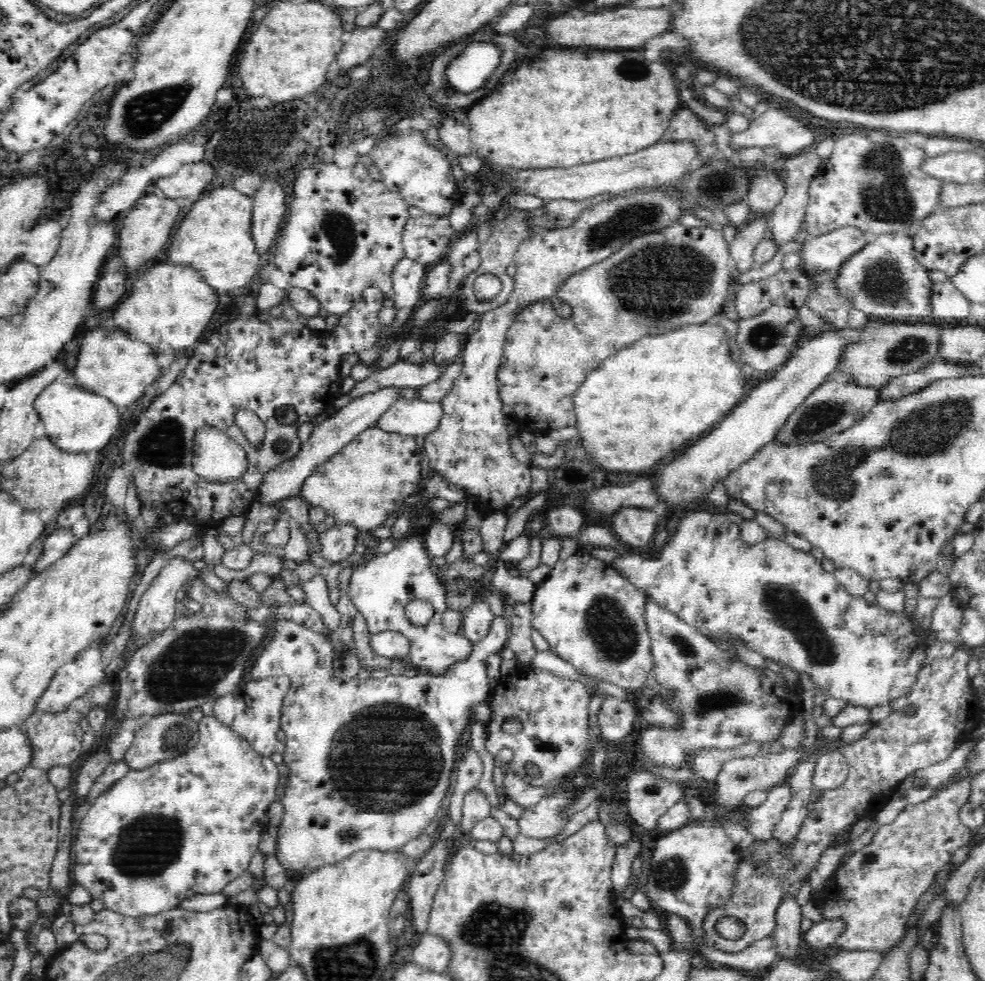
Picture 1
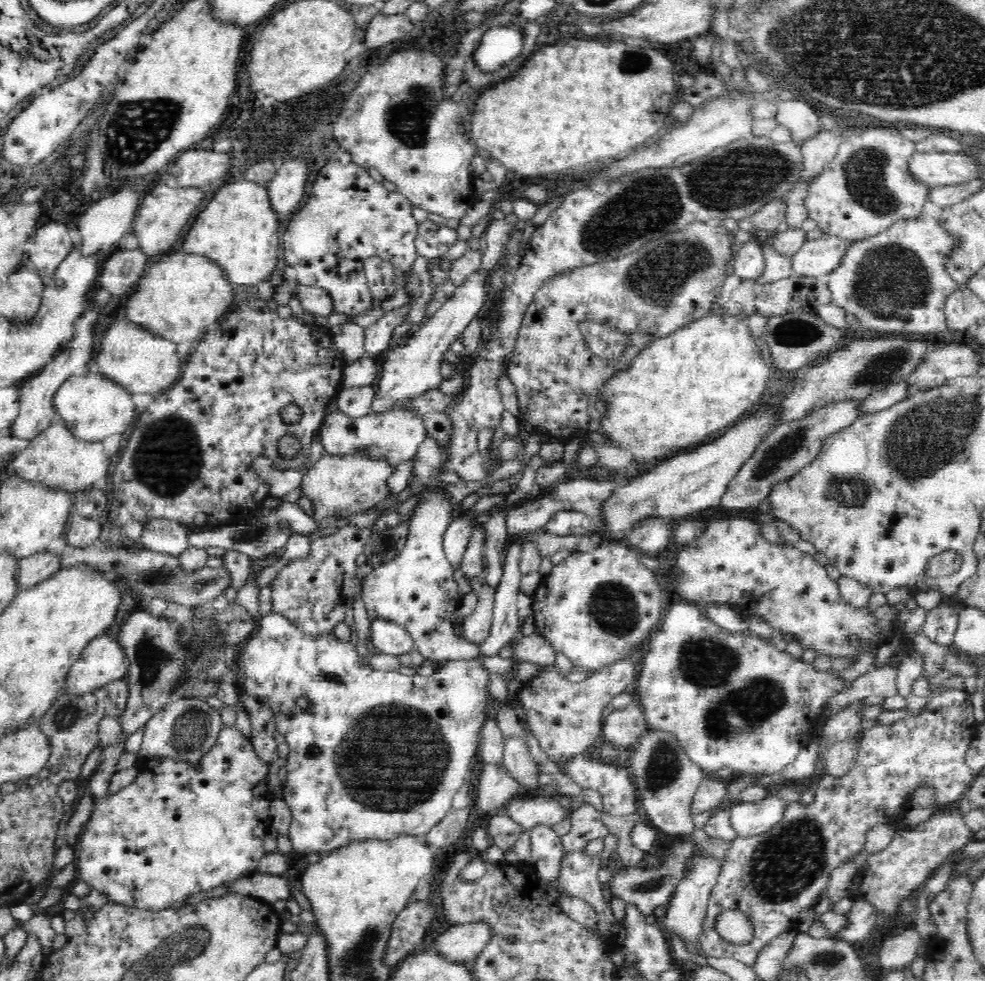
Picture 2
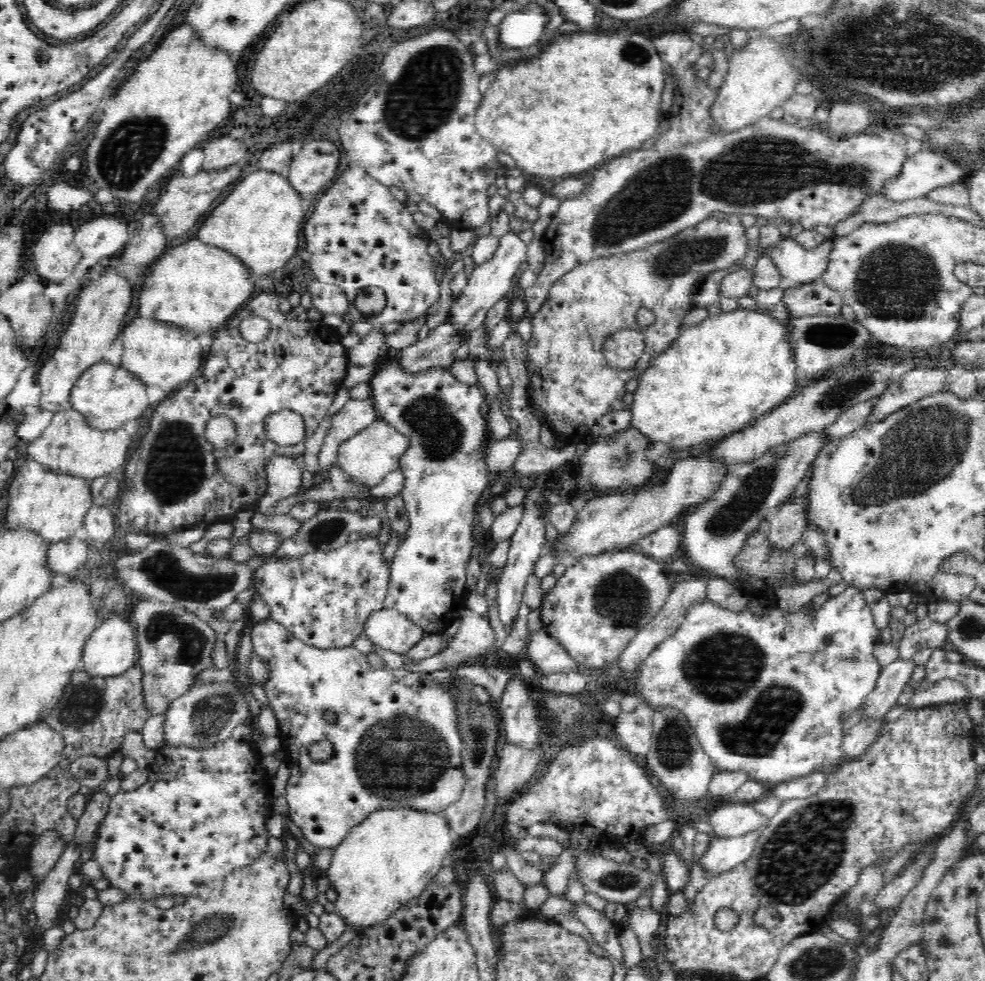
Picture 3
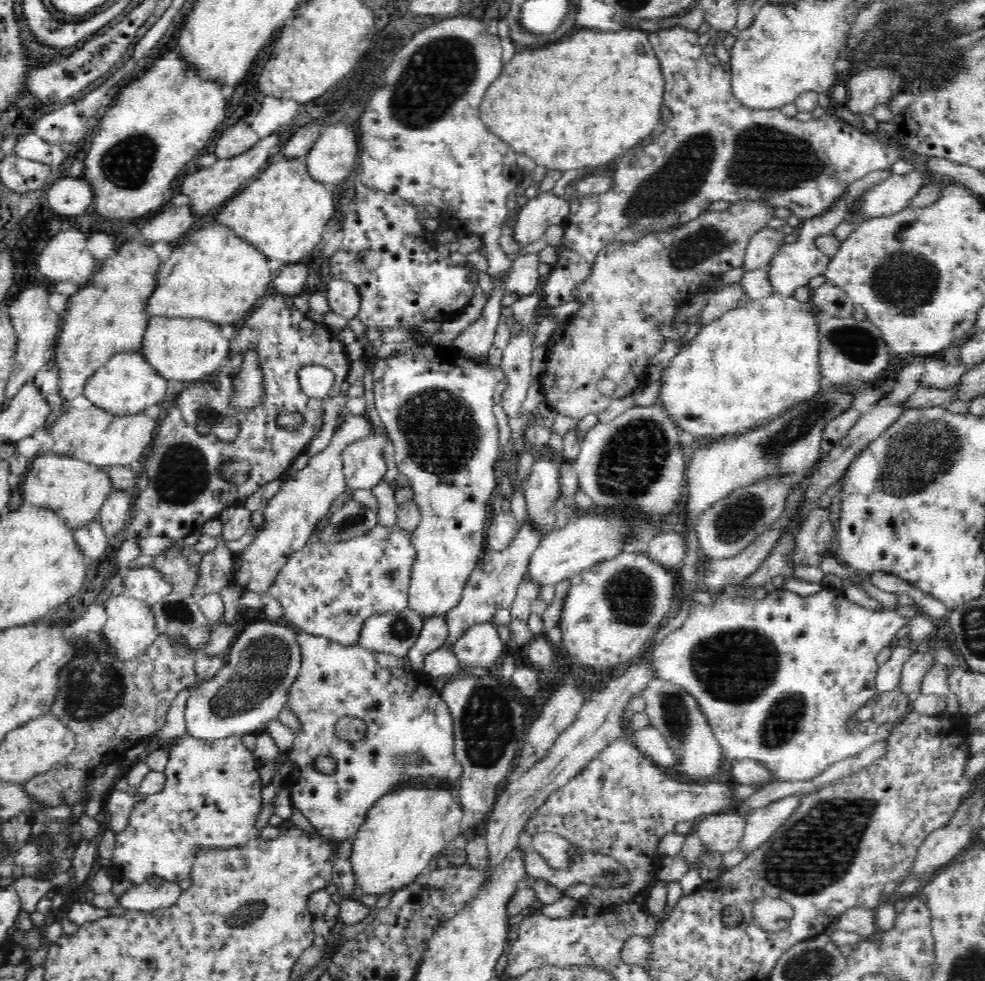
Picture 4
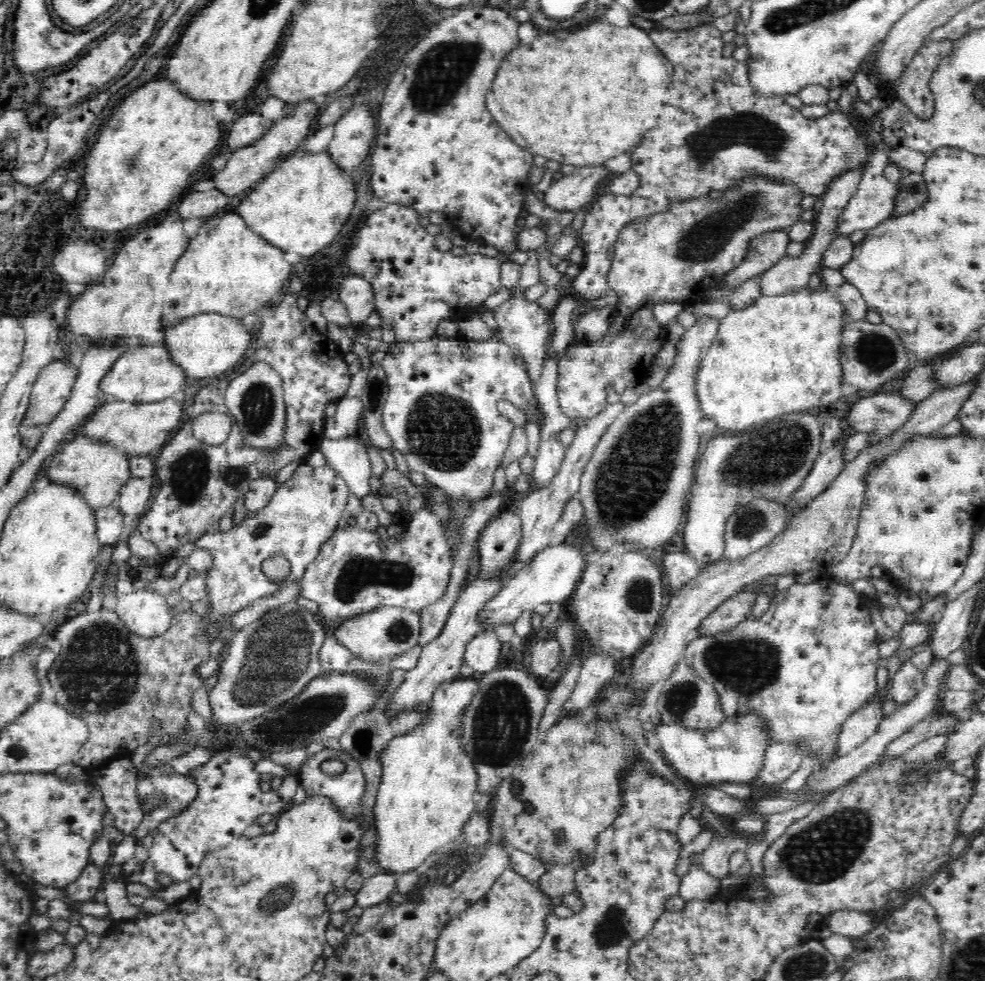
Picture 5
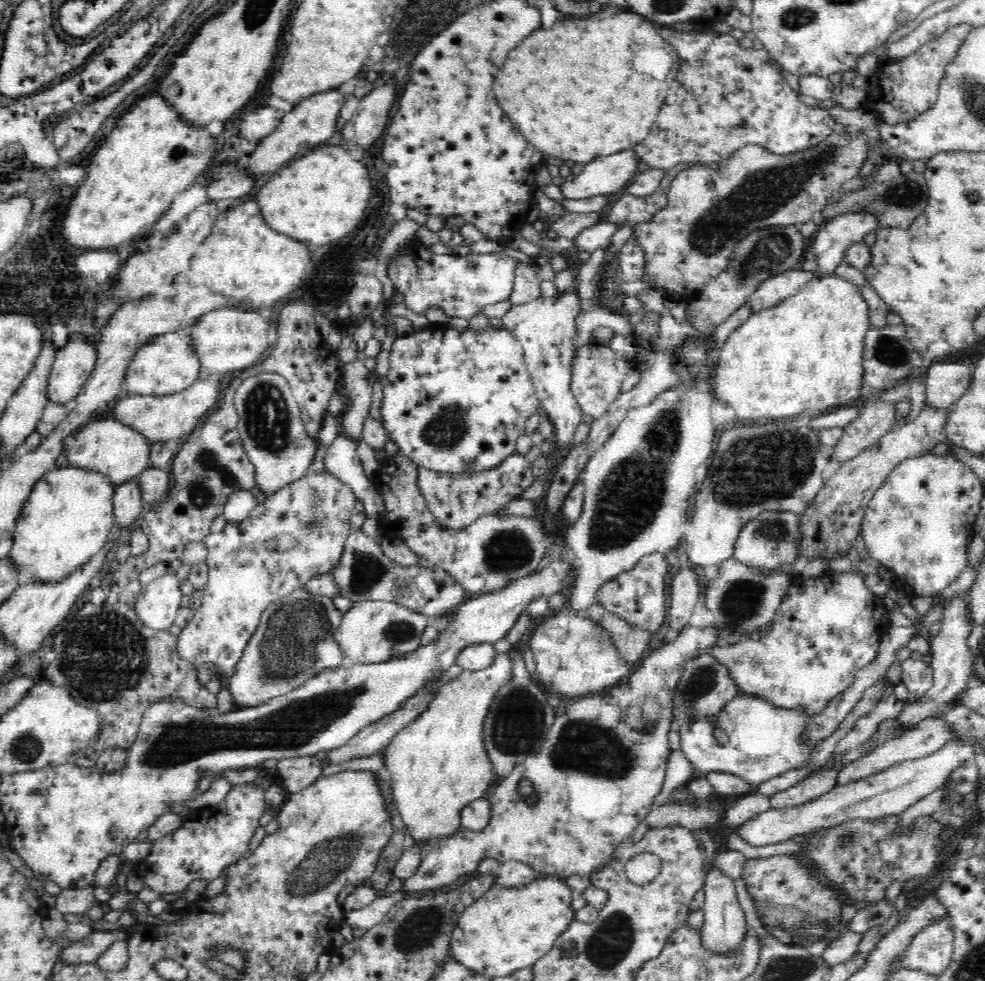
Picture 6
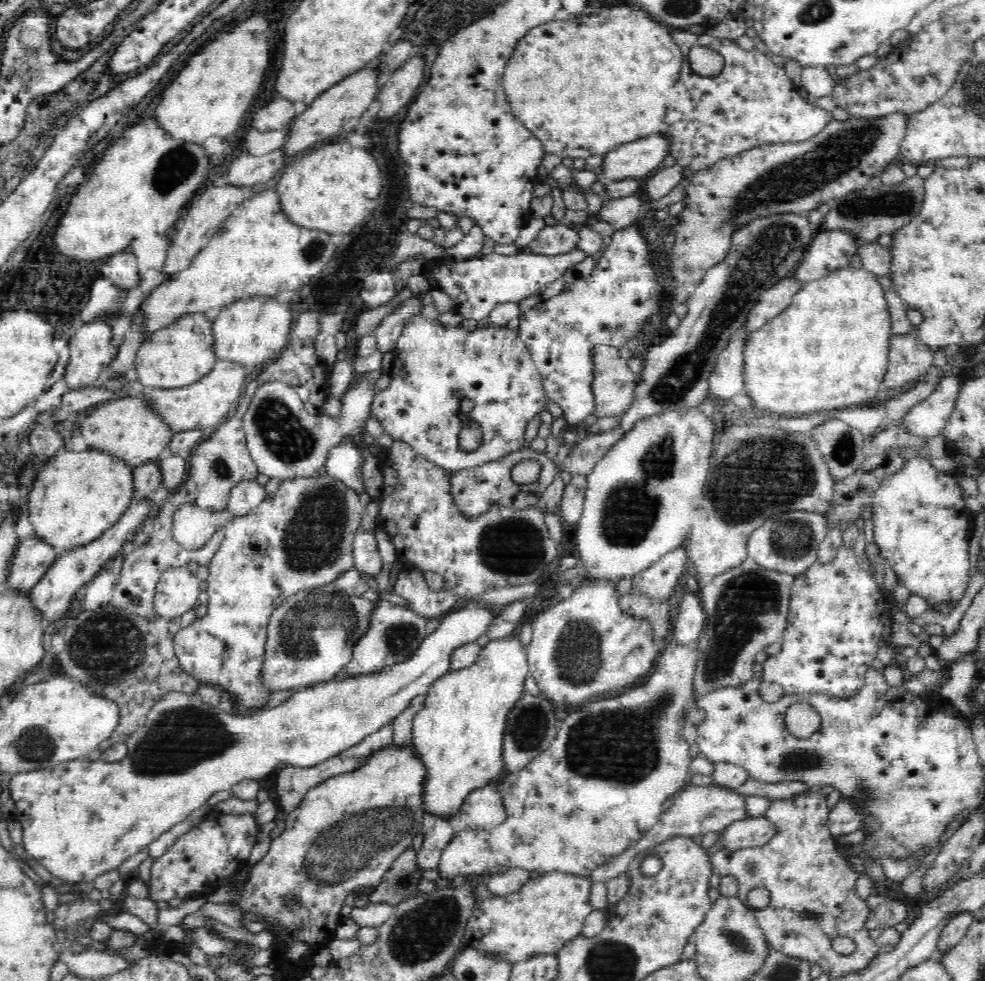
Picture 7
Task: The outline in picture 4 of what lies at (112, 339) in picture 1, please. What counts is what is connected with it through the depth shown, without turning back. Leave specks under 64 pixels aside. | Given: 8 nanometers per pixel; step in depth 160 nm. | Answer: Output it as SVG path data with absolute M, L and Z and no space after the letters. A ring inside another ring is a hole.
M152 317L142 334L141 358L164 381L191 382L209 379L225 359L230 340L222 336L220 326L203 319Z

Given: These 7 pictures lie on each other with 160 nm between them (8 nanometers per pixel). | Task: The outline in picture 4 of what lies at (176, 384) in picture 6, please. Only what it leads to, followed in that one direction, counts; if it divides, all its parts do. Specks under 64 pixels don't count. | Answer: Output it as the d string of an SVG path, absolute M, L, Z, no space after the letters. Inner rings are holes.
M139 353L113 354L106 364L100 366L93 376L84 384L83 393L86 400L106 414L114 416L132 416L139 414L148 406L160 403L167 394L167 383L150 369Z

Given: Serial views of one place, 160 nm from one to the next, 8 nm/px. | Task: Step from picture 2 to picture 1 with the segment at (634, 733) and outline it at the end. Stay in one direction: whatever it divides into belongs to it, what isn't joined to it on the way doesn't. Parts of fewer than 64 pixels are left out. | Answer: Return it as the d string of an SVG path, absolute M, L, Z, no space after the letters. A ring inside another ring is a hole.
M608 694L602 698L600 710L595 716L604 740L616 742L635 729L637 709L628 700L623 701Z

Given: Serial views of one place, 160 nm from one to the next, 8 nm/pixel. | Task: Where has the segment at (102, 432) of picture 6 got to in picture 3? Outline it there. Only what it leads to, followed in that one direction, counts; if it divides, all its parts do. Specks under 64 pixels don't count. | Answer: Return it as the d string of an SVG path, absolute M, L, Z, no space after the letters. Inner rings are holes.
M26 460L16 468L8 485L8 506L1 526L10 532L27 530L41 542L51 545L79 534L82 519L92 506L88 480L64 474L52 474L47 468Z

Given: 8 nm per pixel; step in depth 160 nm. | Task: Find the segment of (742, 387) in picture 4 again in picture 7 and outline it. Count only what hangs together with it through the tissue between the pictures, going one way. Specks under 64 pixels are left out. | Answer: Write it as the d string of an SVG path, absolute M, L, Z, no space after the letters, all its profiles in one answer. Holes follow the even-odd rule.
M848 266L829 272L822 278L806 281L803 283L801 290L795 294L790 306L774 316L772 320L766 321L758 330L747 334L747 340L743 344L742 350L742 376L743 388L751 400L752 406L758 412L774 412L774 414L810 414L810 412L822 412L822 410L840 410L848 408L855 404L870 401L876 397L882 389L881 380L886 372L886 362L888 362L888 338L892 336L890 331L890 319L886 311L886 301L884 301L884 289L877 280L877 275L864 270L863 268L854 268Z

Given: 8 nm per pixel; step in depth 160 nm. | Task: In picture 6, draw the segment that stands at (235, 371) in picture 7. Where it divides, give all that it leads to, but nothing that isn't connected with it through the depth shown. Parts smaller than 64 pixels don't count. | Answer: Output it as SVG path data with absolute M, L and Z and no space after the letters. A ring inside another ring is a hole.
M198 378L193 386L168 396L122 395L106 413L113 422L143 436L152 447L169 442L177 444L189 435L198 423L206 419L208 412L212 412L218 400L218 387L221 387L219 379Z

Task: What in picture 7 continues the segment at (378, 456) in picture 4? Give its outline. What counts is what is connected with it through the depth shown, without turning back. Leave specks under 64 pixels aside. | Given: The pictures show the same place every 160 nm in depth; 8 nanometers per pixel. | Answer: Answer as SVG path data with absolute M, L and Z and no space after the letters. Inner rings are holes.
M342 440L328 452L324 465L328 476L341 480L354 492L362 494L366 490L362 476L363 461L364 453L350 440Z

